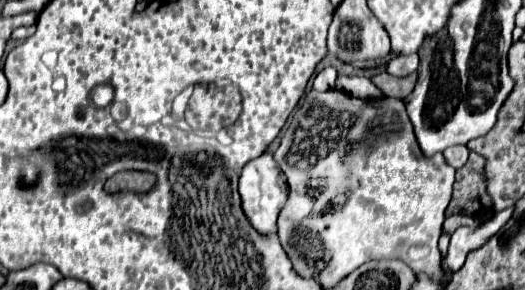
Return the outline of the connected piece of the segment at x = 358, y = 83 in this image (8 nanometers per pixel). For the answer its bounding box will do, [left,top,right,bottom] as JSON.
[335,75,383,99]

